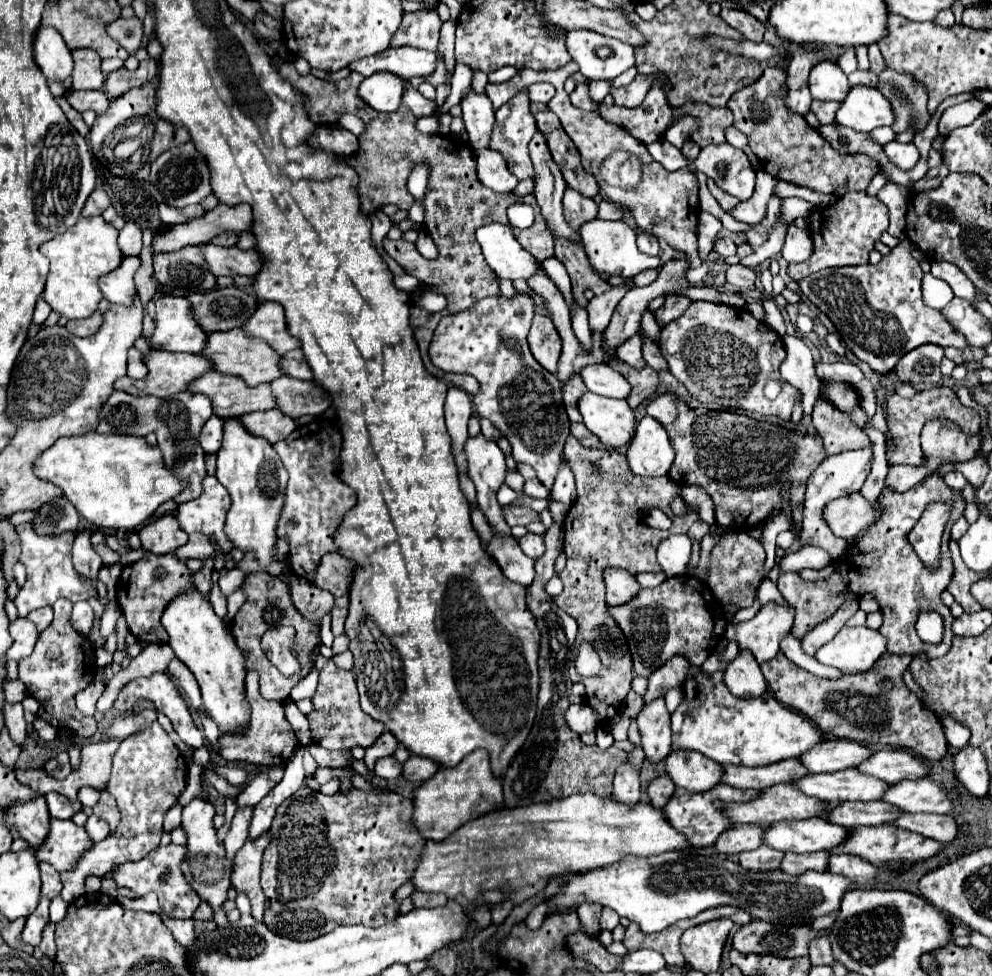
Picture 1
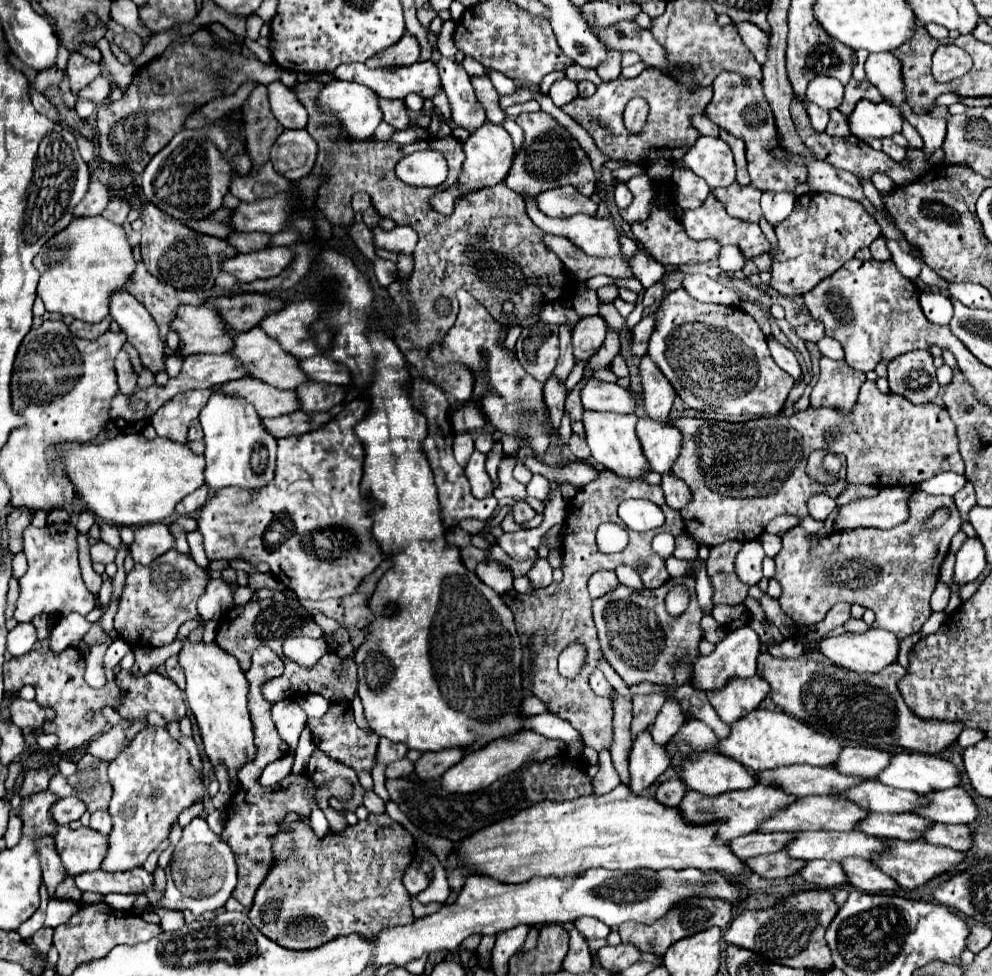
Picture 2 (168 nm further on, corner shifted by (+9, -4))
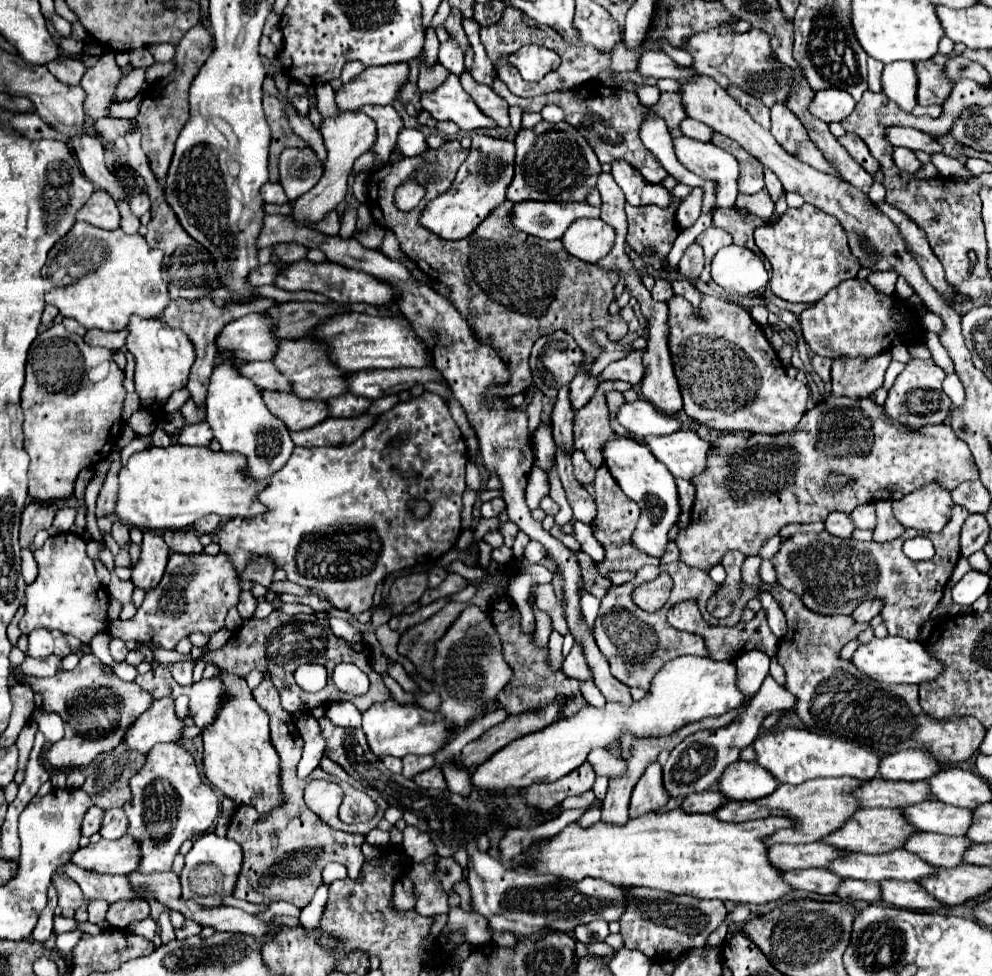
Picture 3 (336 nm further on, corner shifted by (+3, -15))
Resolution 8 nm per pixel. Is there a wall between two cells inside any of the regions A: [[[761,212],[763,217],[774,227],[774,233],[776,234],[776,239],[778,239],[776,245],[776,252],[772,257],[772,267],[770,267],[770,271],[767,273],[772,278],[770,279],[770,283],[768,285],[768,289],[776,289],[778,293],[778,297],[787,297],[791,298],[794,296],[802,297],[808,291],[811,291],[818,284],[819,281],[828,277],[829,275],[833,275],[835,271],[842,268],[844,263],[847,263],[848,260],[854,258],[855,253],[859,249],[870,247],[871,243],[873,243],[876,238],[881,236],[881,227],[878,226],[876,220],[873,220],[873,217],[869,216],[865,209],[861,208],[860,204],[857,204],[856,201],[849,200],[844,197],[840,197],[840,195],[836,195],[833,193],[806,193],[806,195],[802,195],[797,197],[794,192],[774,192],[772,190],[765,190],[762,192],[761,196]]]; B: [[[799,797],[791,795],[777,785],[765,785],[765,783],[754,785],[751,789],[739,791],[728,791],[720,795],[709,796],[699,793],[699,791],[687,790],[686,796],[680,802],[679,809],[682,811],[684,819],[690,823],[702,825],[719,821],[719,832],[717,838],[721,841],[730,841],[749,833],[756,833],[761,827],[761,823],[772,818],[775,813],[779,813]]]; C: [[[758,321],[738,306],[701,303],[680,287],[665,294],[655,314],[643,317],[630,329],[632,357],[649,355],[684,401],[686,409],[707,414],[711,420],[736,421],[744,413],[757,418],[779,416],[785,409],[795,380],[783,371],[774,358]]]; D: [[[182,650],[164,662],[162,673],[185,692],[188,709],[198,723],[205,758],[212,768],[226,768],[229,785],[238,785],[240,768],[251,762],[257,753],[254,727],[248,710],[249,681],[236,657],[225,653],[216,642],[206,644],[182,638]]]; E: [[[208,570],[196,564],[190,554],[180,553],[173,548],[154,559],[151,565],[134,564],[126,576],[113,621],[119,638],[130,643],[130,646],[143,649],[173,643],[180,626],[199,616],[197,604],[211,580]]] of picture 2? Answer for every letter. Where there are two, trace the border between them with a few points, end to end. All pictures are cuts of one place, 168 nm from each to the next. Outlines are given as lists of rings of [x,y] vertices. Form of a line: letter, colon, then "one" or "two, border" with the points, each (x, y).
A: two, border (797, 197), (791, 211), (773, 226)
B: one
C: two, border (655, 314), (654, 326), (648, 339), (647, 353)
D: two, border (179, 655), (178, 661), (184, 673), (186, 683), (184, 690)
E: one

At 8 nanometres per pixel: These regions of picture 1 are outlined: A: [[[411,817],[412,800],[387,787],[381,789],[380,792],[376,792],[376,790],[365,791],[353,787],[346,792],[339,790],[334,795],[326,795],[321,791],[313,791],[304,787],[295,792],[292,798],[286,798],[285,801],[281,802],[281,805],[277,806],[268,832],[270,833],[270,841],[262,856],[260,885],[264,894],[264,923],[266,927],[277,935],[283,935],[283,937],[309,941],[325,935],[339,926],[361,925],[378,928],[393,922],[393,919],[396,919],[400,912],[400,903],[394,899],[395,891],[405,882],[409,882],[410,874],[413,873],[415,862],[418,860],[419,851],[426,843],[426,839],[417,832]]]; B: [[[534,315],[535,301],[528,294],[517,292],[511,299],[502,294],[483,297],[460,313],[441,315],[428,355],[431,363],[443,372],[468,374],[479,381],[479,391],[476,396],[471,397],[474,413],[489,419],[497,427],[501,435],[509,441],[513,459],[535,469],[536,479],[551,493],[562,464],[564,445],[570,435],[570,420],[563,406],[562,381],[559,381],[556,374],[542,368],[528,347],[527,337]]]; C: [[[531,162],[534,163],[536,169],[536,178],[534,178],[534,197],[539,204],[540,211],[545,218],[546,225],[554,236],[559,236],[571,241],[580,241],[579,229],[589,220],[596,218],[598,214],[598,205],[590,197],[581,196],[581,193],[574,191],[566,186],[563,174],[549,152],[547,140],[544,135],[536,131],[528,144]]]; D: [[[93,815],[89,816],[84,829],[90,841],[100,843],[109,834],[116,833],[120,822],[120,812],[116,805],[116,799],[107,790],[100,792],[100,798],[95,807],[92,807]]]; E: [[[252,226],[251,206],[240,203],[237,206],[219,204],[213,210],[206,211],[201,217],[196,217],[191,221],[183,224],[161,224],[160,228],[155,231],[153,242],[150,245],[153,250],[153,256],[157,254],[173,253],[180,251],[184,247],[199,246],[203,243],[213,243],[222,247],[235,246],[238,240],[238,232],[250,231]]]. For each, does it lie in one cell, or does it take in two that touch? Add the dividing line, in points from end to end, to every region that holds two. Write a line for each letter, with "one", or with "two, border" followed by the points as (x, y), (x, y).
A: one
B: one
C: two, border (566, 186), (561, 198), (563, 218), (577, 232)
D: two, border (93, 814), (104, 822), (110, 833)
E: two, border (237, 232), (227, 230), (216, 234), (209, 241)

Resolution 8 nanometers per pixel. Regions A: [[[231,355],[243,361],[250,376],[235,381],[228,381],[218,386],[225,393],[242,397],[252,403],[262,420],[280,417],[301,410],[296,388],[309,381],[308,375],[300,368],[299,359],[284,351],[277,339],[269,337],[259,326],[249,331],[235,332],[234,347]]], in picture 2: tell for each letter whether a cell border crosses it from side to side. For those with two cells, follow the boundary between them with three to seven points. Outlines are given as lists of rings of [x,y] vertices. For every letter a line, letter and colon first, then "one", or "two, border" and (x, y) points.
A: two, border (250, 376), (278, 388), (294, 390)

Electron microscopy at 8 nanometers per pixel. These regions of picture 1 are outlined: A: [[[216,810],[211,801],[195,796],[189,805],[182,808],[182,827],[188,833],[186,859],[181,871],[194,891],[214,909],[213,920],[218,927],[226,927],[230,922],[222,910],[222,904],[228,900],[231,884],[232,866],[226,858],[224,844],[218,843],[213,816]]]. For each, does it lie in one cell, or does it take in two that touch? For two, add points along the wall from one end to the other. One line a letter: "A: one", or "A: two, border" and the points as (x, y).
A: one

